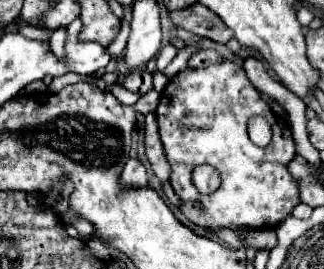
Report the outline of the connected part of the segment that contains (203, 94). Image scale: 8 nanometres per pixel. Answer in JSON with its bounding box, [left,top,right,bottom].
[156,60,300,228]

